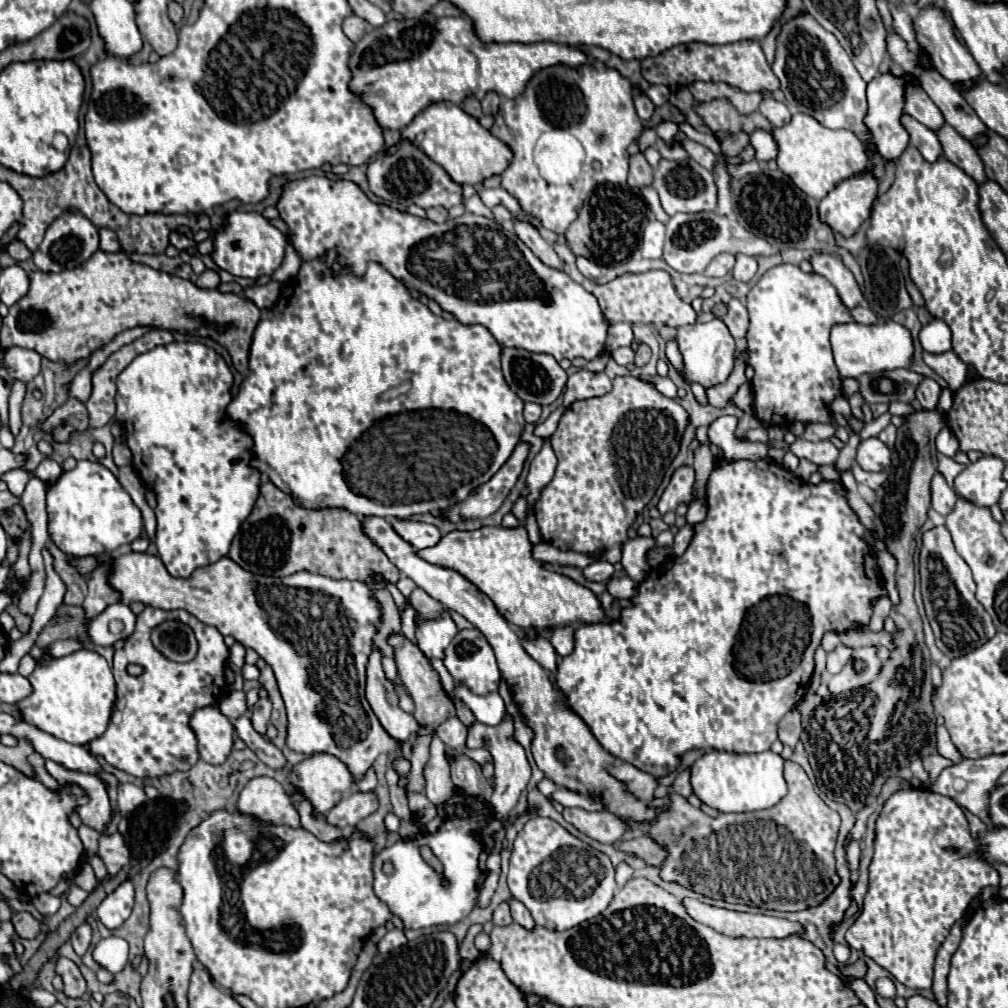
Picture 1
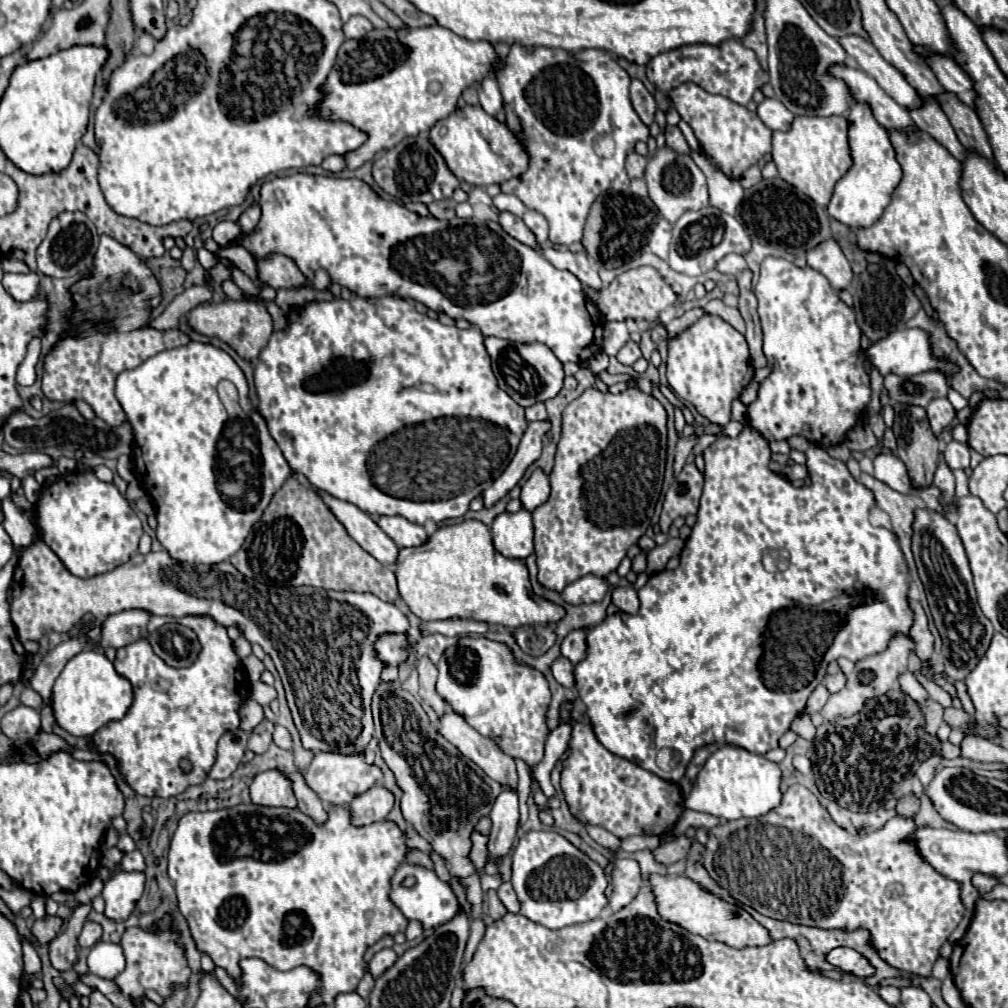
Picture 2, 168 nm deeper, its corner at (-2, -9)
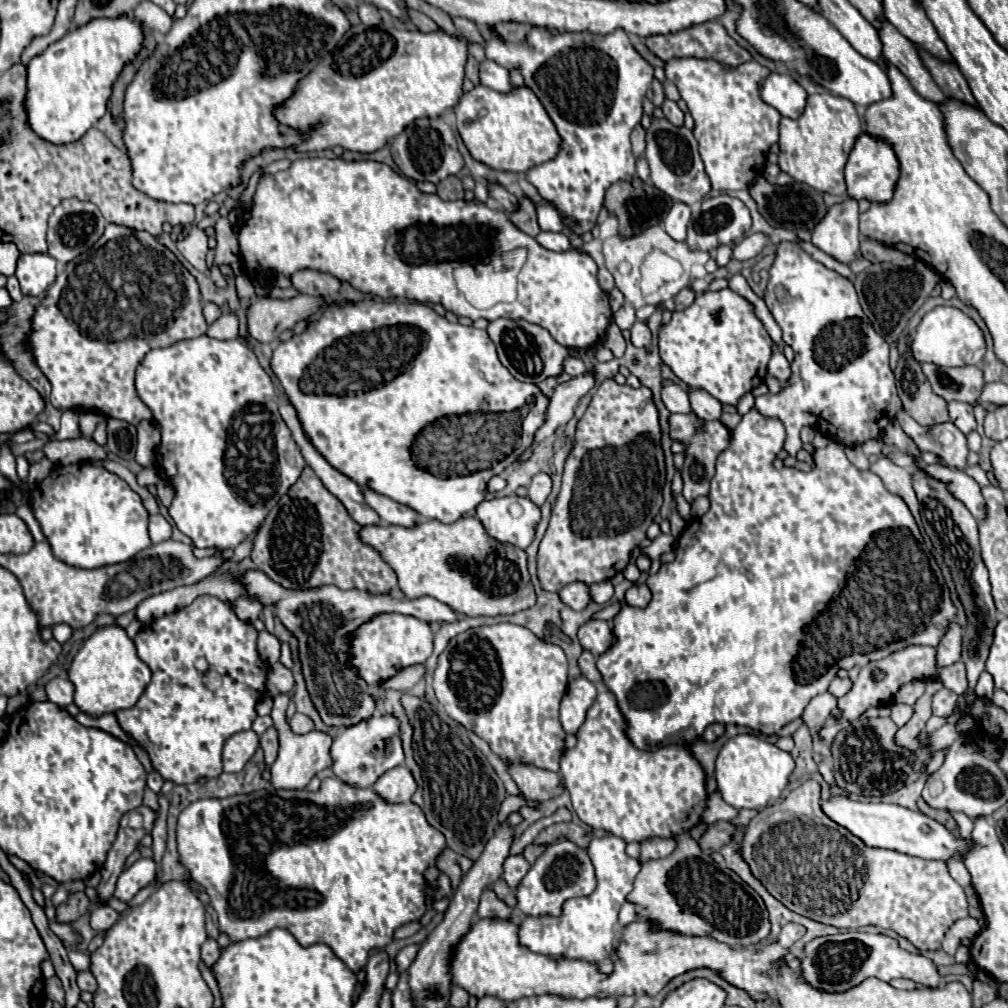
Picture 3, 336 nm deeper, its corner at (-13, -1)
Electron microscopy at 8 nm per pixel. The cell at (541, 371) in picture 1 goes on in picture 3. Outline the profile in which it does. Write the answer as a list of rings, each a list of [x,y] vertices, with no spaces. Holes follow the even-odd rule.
[[[498,318],[492,320],[486,328],[490,340],[498,348],[500,362],[522,382],[540,384],[548,376],[562,374],[562,360],[568,356],[568,350],[558,344],[550,332],[538,324],[530,324],[526,320],[510,320],[510,318]]]

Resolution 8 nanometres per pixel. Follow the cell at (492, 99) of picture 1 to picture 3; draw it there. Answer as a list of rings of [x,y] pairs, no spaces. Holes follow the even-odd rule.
[[[492,60],[480,62],[480,84],[488,86],[492,90],[498,90],[498,92],[508,92],[512,88],[508,70]]]

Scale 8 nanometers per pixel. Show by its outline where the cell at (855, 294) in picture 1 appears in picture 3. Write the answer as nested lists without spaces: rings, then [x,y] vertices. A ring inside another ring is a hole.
[[[848,196],[844,202],[830,206],[812,230],[812,244],[844,264],[854,260],[860,244],[858,202]]]

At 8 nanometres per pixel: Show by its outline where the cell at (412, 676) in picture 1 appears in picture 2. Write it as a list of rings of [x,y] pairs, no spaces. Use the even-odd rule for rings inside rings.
[[[447,706],[445,714],[439,718],[437,732],[447,742],[451,742],[465,758],[473,760],[487,776],[491,776],[499,784],[513,784],[513,788],[517,786],[513,758],[507,756],[495,740],[481,736],[475,728],[471,728],[463,716],[453,712],[451,706]]]

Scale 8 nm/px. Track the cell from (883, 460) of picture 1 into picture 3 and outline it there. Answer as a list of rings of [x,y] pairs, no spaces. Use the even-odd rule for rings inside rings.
[[[922,466],[928,476],[942,480],[950,486],[950,492],[964,502],[964,506],[972,512],[972,516],[976,520],[984,520],[986,518],[986,502],[984,496],[980,492],[980,486],[974,478],[970,478],[966,472],[962,470],[952,470],[948,466]]]

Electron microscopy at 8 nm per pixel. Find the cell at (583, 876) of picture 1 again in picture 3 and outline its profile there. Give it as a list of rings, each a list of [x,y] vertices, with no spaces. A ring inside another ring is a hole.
[[[560,840],[548,844],[546,852],[532,864],[530,872],[520,880],[516,888],[516,908],[528,916],[544,916],[544,914],[558,916],[564,900],[588,896],[594,890],[596,890],[596,876],[586,850],[576,846],[574,842]]]

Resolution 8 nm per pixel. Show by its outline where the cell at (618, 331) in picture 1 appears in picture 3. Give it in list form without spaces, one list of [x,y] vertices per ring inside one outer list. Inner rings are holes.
[[[622,304],[614,314],[612,314],[614,322],[618,324],[620,330],[628,330],[632,328],[632,324],[636,322],[636,316],[634,316],[634,308],[630,304]]]

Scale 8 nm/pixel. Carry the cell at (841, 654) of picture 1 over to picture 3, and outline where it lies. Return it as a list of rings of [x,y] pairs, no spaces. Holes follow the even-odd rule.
[[[834,678],[832,682],[830,682],[830,688],[828,688],[828,692],[830,694],[834,694],[836,698],[840,698],[840,696],[844,696],[848,690],[852,688],[852,682],[850,682],[850,678]]]

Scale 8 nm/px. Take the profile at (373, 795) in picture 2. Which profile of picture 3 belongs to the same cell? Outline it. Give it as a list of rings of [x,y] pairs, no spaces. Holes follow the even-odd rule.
[[[396,766],[396,768],[384,772],[384,776],[380,776],[374,784],[374,790],[384,800],[394,802],[394,804],[410,802],[416,788],[418,788],[418,784],[406,766]]]

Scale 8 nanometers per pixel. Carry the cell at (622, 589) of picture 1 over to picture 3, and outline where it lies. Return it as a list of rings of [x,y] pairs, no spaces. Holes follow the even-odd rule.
[[[632,584],[630,590],[626,592],[626,604],[636,606],[636,608],[646,608],[650,598],[652,598],[652,594],[646,584]]]

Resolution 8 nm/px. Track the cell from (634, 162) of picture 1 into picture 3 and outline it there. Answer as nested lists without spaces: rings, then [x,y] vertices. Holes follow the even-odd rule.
[[[638,124],[638,126],[632,130],[632,152],[634,152],[634,156],[642,156],[642,154],[644,154],[644,146],[646,146],[644,128]]]

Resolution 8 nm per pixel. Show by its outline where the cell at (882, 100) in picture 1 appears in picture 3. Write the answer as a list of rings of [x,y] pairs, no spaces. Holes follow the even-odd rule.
[[[862,134],[856,144],[854,150],[848,158],[846,164],[846,186],[848,186],[848,196],[856,198],[856,200],[870,200],[870,202],[888,202],[894,194],[894,186],[898,180],[900,168],[898,168],[898,158],[894,154],[894,150],[882,142],[876,140],[868,134]]]

